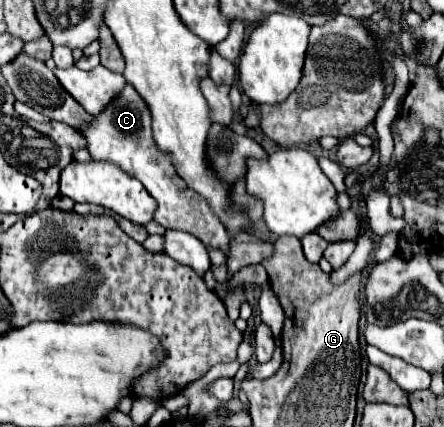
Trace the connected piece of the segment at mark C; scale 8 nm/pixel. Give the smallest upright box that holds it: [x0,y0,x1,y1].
[80,83,228,253]

